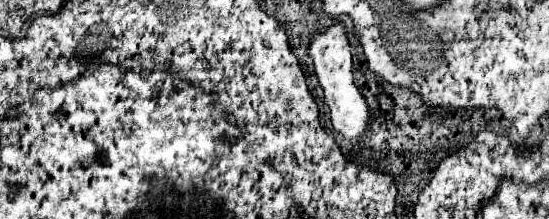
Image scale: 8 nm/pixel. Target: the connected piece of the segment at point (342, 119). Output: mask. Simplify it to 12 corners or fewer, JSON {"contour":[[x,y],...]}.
{"contour":[[341,24],[313,36],[309,56],[331,124],[359,144],[371,110],[353,84]]}

